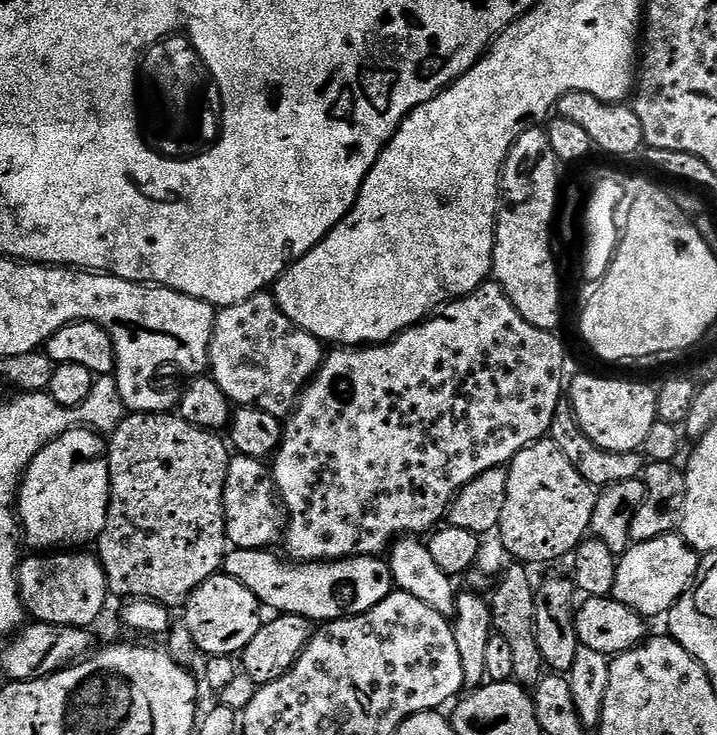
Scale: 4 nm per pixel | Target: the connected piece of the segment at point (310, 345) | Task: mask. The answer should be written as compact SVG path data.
M265 290L216 313L212 345L208 351L211 375L233 405L266 410L287 417L296 407L304 387L324 362L325 345L302 330L278 306L275 295Z

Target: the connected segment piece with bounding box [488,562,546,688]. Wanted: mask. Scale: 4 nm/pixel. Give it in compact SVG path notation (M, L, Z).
M521 563L510 564L502 578L499 580L492 598L488 603L492 614L493 631L509 643L509 649L513 653L513 679L515 683L524 687L535 687L537 681L545 675L544 659L538 648L537 630L534 627L535 611L535 585L529 578L529 569Z

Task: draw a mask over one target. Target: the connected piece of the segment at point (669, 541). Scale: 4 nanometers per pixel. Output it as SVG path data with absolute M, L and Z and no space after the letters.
M679 534L659 536L650 542L632 544L617 559L611 597L622 602L622 606L630 606L630 610L634 610L639 616L663 617L680 601L680 595L692 587L696 574L700 571L701 559L701 553L694 551Z

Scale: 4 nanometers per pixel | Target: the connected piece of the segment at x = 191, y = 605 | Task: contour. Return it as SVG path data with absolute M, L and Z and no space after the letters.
M223 574L206 578L202 586L191 592L182 605L184 611L184 628L188 631L190 639L196 643L200 652L205 652L205 657L229 656L235 657L244 651L244 647L258 634L262 623L262 605L260 599L242 582Z

